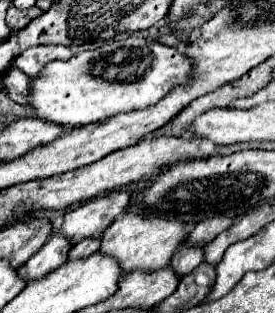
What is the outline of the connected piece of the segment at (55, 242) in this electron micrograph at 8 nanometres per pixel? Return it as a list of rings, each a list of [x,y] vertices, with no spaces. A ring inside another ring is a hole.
[[[54,234],[50,236],[50,240],[36,252],[36,256],[32,256],[26,264],[22,264],[18,268],[18,276],[28,284],[34,280],[42,280],[44,276],[48,276],[50,272],[54,272],[56,268],[60,268],[66,258],[68,258],[68,250],[70,244],[66,238]]]

